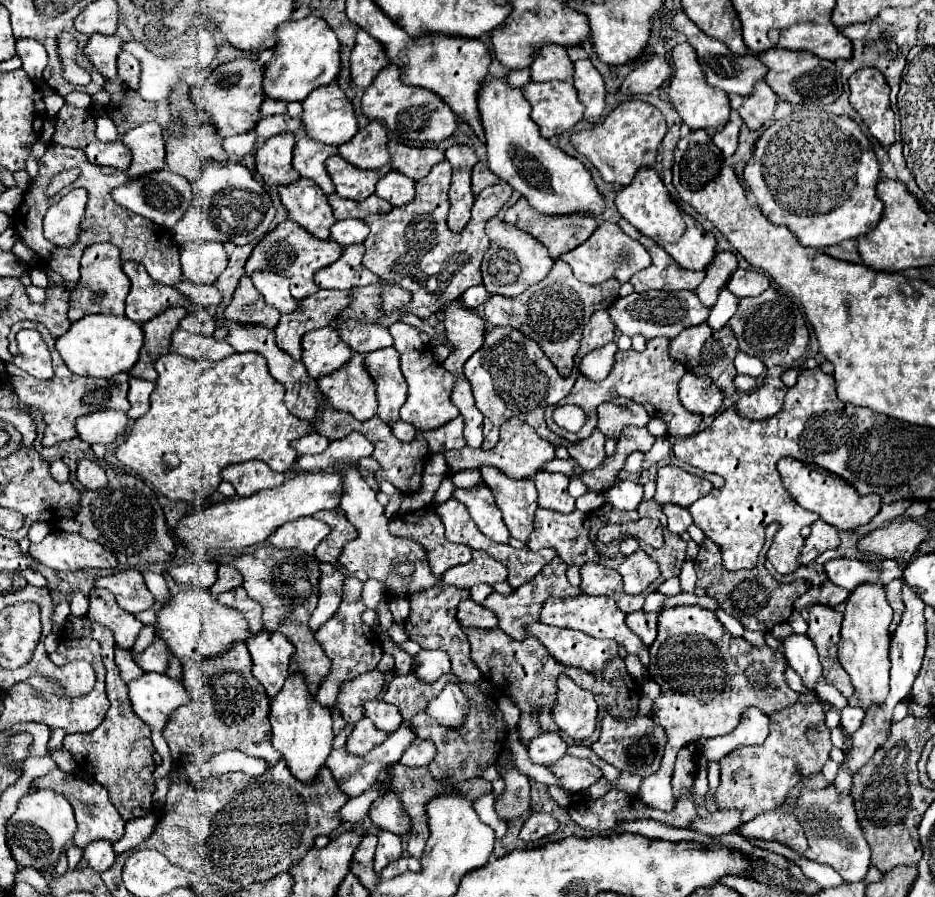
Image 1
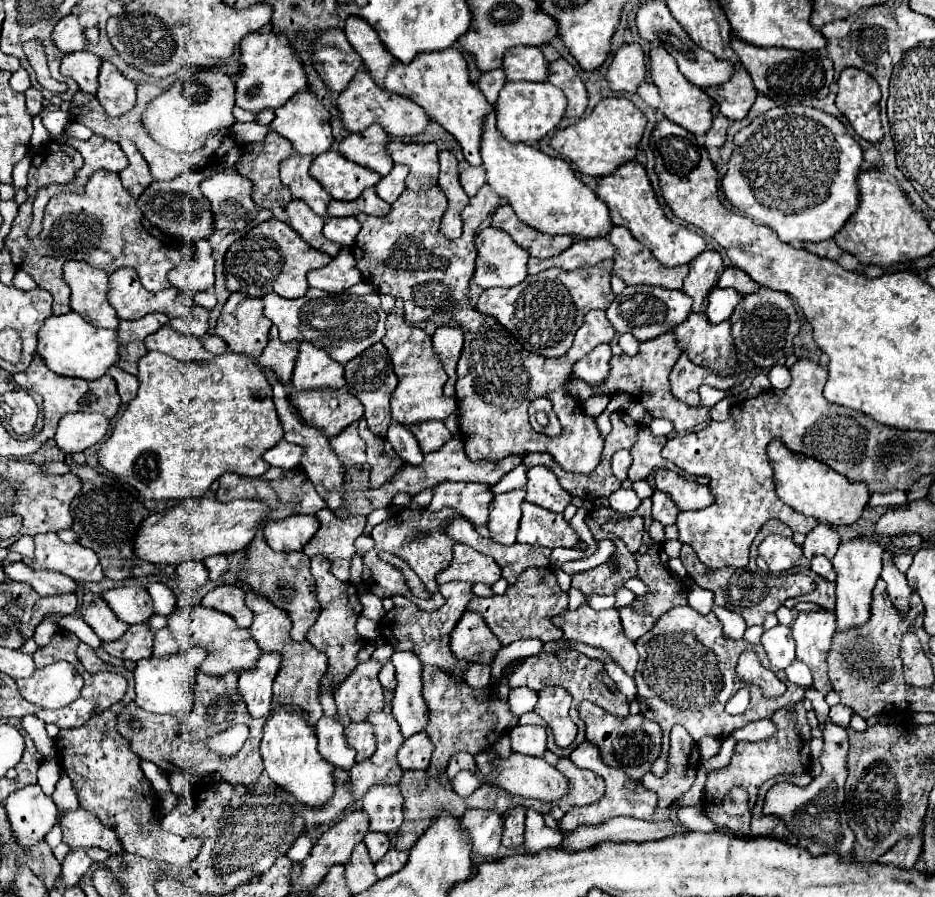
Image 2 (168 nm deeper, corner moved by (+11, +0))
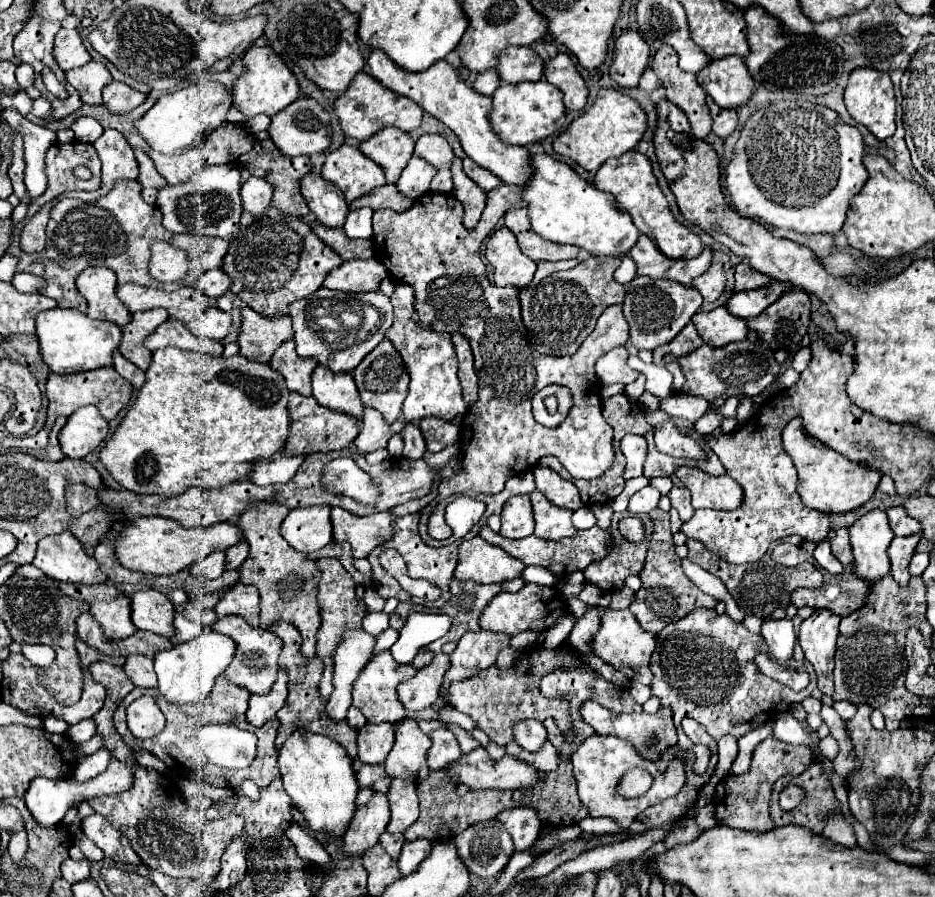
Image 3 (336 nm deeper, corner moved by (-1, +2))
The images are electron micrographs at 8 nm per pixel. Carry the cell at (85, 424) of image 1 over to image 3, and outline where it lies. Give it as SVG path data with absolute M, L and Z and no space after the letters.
M95 406L79 408L67 418L67 424L59 432L59 444L67 458L85 458L107 436L107 420L101 418Z

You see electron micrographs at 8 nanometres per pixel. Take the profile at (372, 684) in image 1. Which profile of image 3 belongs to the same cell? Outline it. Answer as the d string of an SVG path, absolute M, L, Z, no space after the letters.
M379 652L371 658L371 662L365 666L365 670L359 674L355 688L353 688L353 706L359 708L365 718L373 724L379 722L397 722L401 718L405 718L405 708L399 702L397 696L397 686L409 678L413 678L417 670L411 664L397 664L391 656L391 652Z

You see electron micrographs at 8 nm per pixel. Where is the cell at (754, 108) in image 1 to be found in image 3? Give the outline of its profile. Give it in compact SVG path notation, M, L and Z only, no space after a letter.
M725 56L725 58L709 62L707 68L697 72L697 82L701 88L705 88L705 92L713 98L713 102L719 108L737 108L737 106L749 102L749 98L755 90L755 82L753 82L743 58L739 58L739 56Z

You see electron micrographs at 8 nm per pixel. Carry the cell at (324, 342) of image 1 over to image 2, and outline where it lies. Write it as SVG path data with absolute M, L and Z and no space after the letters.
M305 342L299 346L291 384L295 390L341 388L345 384L343 366L337 364L323 348Z

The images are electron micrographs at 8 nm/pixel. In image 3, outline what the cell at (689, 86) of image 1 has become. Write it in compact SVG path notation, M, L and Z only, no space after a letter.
M661 46L651 62L653 72L659 76L667 90L667 100L677 104L689 118L695 138L705 138L711 132L713 120L705 104L705 90L697 84L695 74L689 74L677 66L677 52L671 46Z

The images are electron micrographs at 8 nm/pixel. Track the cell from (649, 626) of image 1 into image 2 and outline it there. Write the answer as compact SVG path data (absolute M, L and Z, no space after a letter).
M653 542L653 546L649 548L647 554L643 554L641 558L637 558L639 564L639 578L647 584L649 594L642 599L636 598L632 605L619 610L621 616L621 624L625 630L625 636L629 640L637 640L641 638L645 632L649 632L653 628L655 621L673 606L685 606L687 604L687 586L683 580L679 580L679 576L669 568L669 558L663 552L659 542Z

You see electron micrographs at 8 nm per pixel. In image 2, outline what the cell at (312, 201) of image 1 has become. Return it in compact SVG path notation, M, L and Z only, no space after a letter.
M291 200L287 206L285 206L285 212L289 216L289 224L291 228L307 242L311 244L313 248L321 250L321 252L327 252L329 256L337 256L339 252L339 244L335 242L329 242L323 234L321 234L321 228L325 224L325 218L317 216L305 202L301 200Z

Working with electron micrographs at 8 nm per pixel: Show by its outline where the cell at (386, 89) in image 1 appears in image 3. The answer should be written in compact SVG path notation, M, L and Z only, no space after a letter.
M359 72L349 84L349 88L343 94L339 94L333 110L339 118L343 134L357 142L365 142L365 138L371 138L385 126L397 126L403 132L411 132L421 126L421 118L423 118L423 110L413 100L393 94L389 88L381 86L375 78L371 78L365 72Z

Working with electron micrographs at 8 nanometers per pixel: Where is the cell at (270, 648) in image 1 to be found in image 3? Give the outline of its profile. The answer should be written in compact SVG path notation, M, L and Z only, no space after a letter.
M279 668L279 676L271 692L267 696L251 696L247 720L253 726L261 726L267 720L273 720L281 710L281 706L285 704L285 700L287 700L287 674L285 674L285 668Z

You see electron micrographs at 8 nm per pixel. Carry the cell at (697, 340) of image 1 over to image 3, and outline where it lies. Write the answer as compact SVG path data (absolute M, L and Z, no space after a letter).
M719 306L711 312L697 312L693 316L693 324L697 326L703 342L713 348L747 338L747 322L729 314L725 306Z

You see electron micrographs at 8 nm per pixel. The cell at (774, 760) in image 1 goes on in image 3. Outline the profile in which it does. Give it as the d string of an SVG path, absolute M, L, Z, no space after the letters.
M767 738L753 750L753 760L747 774L729 774L723 778L723 782L717 784L717 792L713 798L715 806L715 818L719 824L737 828L737 830L759 830L765 832L769 828L775 828L771 814L769 814L769 796L773 790L773 784L777 778L786 774L799 776L803 774L811 764L813 752L807 746L793 746L785 744L777 738Z

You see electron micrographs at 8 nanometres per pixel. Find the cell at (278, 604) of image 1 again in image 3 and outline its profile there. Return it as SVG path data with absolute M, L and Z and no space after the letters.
M279 622L277 626L271 628L271 632L275 632L281 640L283 640L283 652L279 656L279 666L287 668L287 676L289 676L289 698L285 702L285 706L279 710L277 718L281 722L279 726L279 734L277 734L277 740L275 740L275 748L281 750L281 746L285 744L285 740L297 730L297 728L303 728L303 730L311 730L311 732L317 732L317 734L323 734L323 736L329 736L333 738L337 744L341 744L347 754L351 758L357 756L357 736L355 736L355 730L349 726L349 724L335 724L333 720L327 718L327 712L325 712L325 700L321 700L319 696L319 680L321 680L321 674L323 674L323 662L319 658L319 662L315 660L309 660L305 658L299 648L301 648L301 634L297 632L297 628L289 622Z

